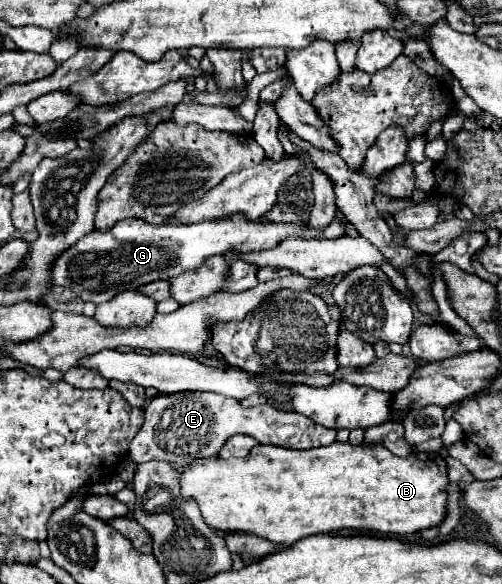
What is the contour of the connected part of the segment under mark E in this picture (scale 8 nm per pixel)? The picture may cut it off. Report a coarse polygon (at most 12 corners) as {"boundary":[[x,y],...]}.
{"boundary":[[162,394],[130,460],[188,466],[234,434],[296,450],[336,432],[272,404]]}

